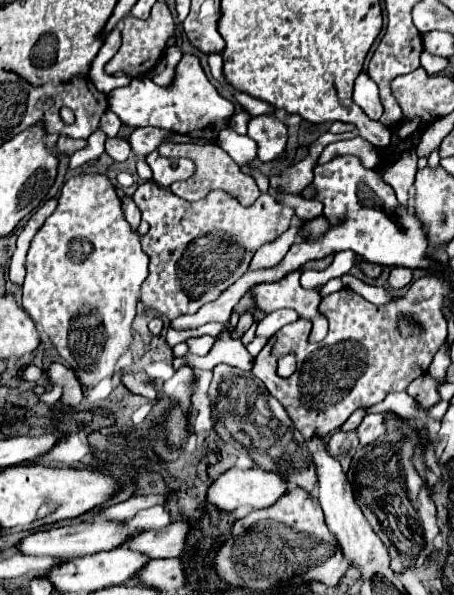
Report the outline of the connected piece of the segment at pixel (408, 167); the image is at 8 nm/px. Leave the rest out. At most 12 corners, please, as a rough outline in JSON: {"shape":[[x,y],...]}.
{"shape":[[414,147],[382,175],[396,191],[398,201],[408,203],[408,191],[416,177]]}

